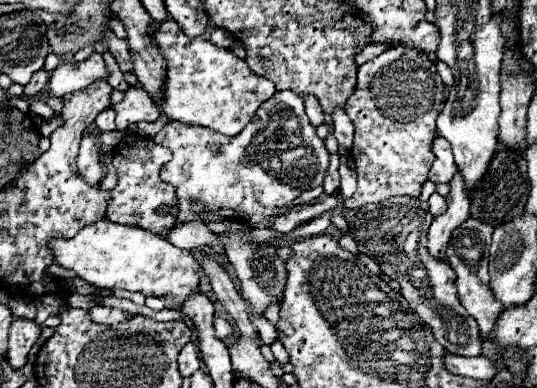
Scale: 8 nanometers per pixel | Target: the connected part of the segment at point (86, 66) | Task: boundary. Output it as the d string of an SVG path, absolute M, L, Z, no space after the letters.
M93 53L83 63L63 63L51 73L49 91L53 97L63 97L71 91L85 89L93 81L99 81L99 77L109 79L111 71L107 69L103 57L99 53Z

